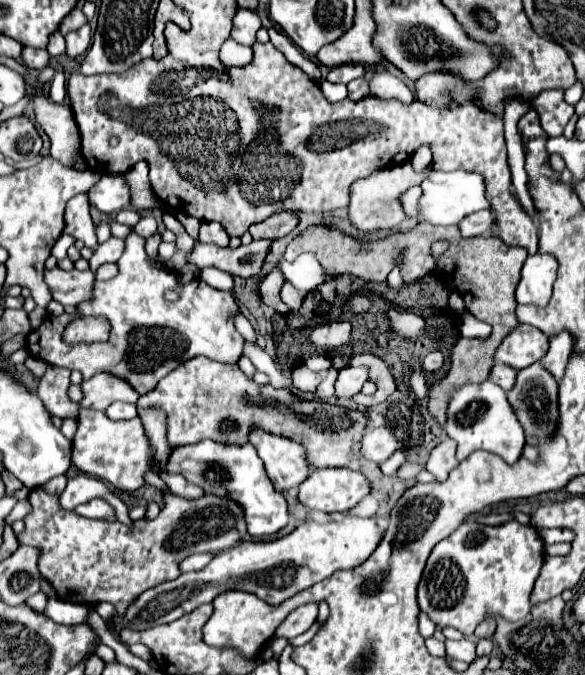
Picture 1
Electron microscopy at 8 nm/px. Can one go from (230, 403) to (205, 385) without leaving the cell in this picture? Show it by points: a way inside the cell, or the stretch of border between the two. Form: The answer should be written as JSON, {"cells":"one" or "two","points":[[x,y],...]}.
{"cells":"one","points":[[216,395]]}

